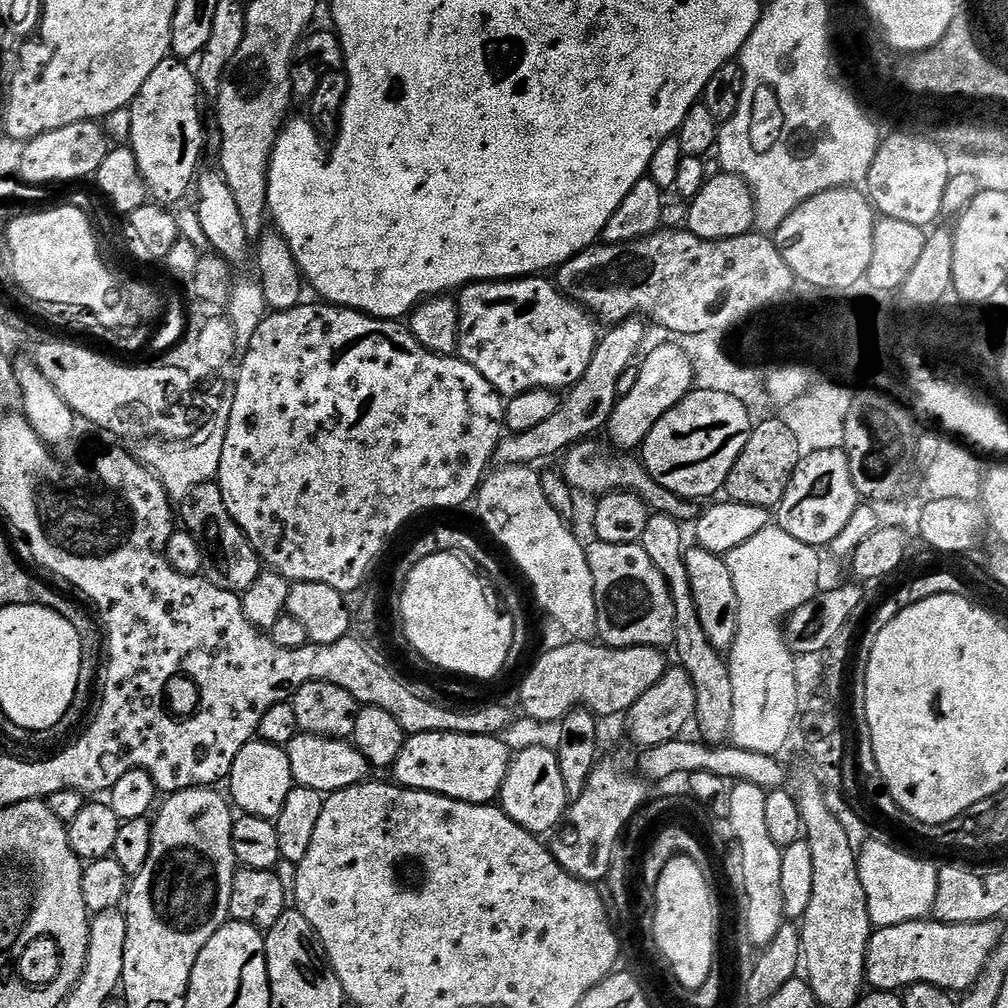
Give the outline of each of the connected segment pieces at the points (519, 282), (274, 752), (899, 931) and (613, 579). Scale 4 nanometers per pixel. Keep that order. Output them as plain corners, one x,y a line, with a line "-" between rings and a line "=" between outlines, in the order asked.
513,278
510,280
490,280
478,284
468,284
459,289
458,342
456,352
459,359
465,360
490,386
494,386
501,397
511,398
529,392
531,388
568,390
579,382
598,341
597,321
592,313
575,304
565,296
555,283
548,278
=
259,738
252,739
249,744
242,746
242,750
238,750
238,758
234,758
226,787
232,791
231,803
243,815
275,821
294,787
287,751
279,744
267,744
=
935,918
876,928
866,950
864,978
867,987
878,992
899,993
901,990
913,988
916,984
929,984
938,986
944,992
963,994
974,986
990,954
1000,945
1001,931
1001,925
995,920
987,920
981,924
943,924
=
601,540
589,543
586,551
590,562
590,574
594,574
594,606
599,639
610,648
646,646
663,649
672,638
674,602
670,598
668,583
664,581
662,574
658,574
658,566
650,562
650,554
646,554
646,550
639,542
611,544

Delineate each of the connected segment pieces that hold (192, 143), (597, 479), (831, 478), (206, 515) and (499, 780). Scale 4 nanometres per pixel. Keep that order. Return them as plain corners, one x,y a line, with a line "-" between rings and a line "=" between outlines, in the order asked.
169,58
154,66
154,74
146,78
142,90
130,105
128,116
128,140
138,170
148,188
148,195
155,203
161,206
173,206
184,195
189,195
194,181
198,176
200,164
200,150
204,146
204,130
200,126
200,99
202,93
200,85
196,83
196,74
188,68
183,59
=
592,438
583,440
563,453
562,475
564,481
575,491
597,498
606,496
610,492
632,492
643,504
647,504
653,513
665,512
670,518
681,522
695,521
698,515
697,505
693,501
684,500
680,496
675,496
670,490
658,486
658,482
652,480
652,475
647,472
643,463
637,457
636,460
632,457
635,455
612,450
607,456
595,442
596,440
=
840,448
822,450
798,462
786,486
786,494
779,508
775,509
774,520
778,527
786,530
786,534
798,538
798,542
806,542
820,550
823,544
824,547
830,546
842,533
861,504
862,497
854,486
854,478
850,478
850,464
844,451
=
219,483
194,486
194,490
190,490
190,494
186,494
178,502
178,520
179,523
180,520
184,523
181,525
196,539
202,550
202,575
205,580
228,592
243,594
260,577
260,555
248,545
248,540
234,518
230,518
230,510
226,510
226,502
222,502
=
435,731
408,736
392,767
393,779
403,788
420,792
438,793
439,796
461,800
467,804
490,804
499,797
504,785
504,774
510,763
510,752
504,749
500,736
475,736
457,732

